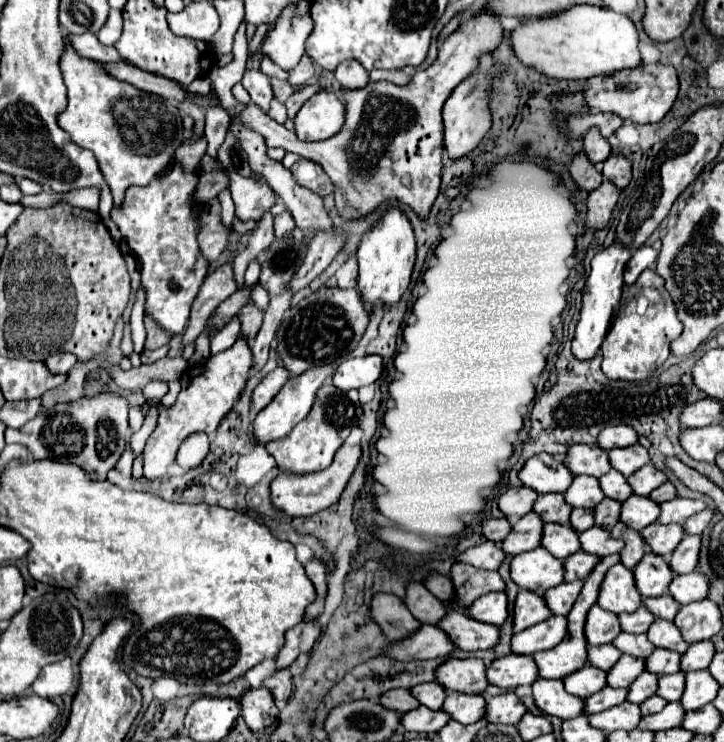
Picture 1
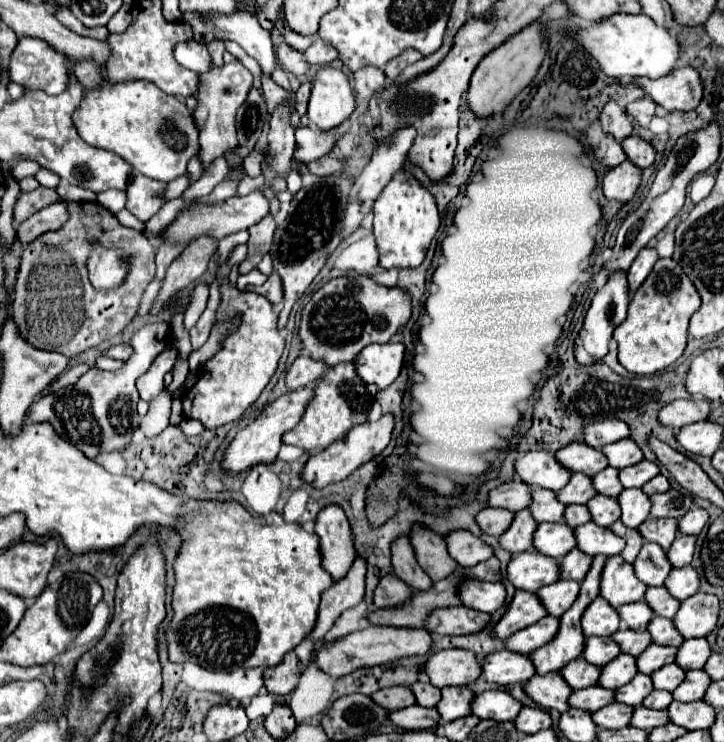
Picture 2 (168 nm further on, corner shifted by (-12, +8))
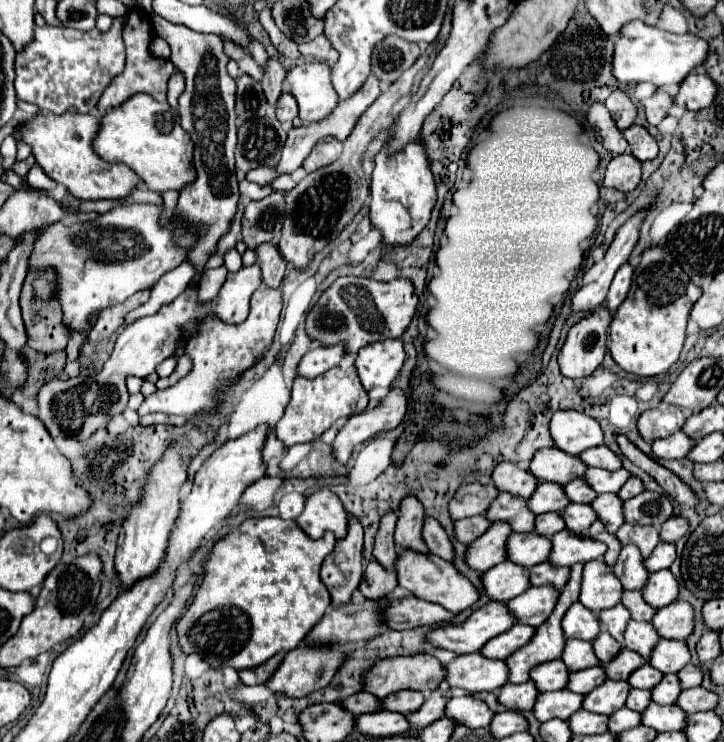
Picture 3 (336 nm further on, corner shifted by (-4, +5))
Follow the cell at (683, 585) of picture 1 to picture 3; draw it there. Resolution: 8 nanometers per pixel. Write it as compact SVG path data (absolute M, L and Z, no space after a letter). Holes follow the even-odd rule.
M668 569L656 571L648 577L646 587L642 589L642 597L654 609L666 607L666 605L674 603L678 597L678 581L674 579L674 575Z

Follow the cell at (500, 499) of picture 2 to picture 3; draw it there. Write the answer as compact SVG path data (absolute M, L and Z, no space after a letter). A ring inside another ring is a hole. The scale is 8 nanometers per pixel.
M470 483L470 485L460 485L454 497L448 503L450 517L464 519L464 517L474 517L474 515L484 515L484 509L492 503L492 497L496 497L496 487L494 485L482 485L482 483Z

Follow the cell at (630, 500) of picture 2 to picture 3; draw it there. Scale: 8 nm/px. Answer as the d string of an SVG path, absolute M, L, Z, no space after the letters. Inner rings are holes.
M614 493L596 495L596 499L590 505L596 511L598 519L604 523L604 529L608 533L616 533L618 527L624 523L624 517L622 517L622 501Z

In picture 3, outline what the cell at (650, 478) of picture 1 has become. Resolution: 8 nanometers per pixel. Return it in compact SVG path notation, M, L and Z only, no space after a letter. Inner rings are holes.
M586 469L584 481L588 481L588 485L596 493L618 493L628 475L630 473L626 469L618 469L612 473L606 469Z

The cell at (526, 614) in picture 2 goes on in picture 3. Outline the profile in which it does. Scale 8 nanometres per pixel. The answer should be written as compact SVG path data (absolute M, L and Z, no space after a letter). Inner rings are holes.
M490 601L478 611L474 611L460 625L442 625L434 627L426 633L426 641L438 649L452 651L456 655L476 653L482 649L486 641L508 631L512 627L512 617L508 617L508 609L504 603Z

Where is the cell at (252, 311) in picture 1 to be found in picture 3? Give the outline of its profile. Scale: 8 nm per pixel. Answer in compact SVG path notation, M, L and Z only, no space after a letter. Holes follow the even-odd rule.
M260 243L256 249L256 257L258 263L262 267L262 281L268 287L280 287L286 271L288 271L288 263L284 261L282 253L278 251L278 245L274 243Z

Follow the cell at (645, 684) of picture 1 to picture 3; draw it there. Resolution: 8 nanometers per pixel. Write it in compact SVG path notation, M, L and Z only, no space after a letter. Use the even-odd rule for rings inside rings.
M604 681L596 689L592 689L588 695L584 695L582 709L600 713L600 715L610 715L616 709L624 707L624 701L628 697L630 685L626 681Z

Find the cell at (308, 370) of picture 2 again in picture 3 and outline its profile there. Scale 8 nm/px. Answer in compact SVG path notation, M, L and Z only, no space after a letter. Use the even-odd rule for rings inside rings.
M338 343L338 345L318 345L316 349L308 351L300 365L298 365L298 375L304 377L318 377L322 373L326 373L328 369L340 365L340 361L346 357L346 345Z

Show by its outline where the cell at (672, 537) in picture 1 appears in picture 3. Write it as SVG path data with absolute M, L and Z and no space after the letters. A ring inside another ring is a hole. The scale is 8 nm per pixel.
M624 523L618 531L616 531L616 537L622 545L636 545L642 553L642 557L648 557L652 553L652 549L660 543L660 535L658 535L658 529L648 525L630 525L630 523Z

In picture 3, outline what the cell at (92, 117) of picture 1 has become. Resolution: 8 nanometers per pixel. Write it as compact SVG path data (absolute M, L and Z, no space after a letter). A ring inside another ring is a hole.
M138 93L120 109L112 109L108 117L100 119L100 133L94 139L96 153L108 163L124 163L148 185L150 191L182 191L196 181L192 161L194 145L188 133L180 127L178 111L168 103L152 101L146 93Z

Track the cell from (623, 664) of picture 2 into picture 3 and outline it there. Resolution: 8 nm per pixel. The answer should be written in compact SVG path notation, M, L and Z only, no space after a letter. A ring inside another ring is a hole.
M598 665L598 667L590 667L590 669L584 669L584 671L570 673L564 689L584 695L584 693L590 693L596 685L600 685L600 681L606 681L606 677L604 677L604 671Z

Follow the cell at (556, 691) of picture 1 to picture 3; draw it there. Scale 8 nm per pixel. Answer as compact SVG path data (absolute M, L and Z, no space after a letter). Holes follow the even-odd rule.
M532 681L520 683L520 685L502 685L500 693L498 693L498 703L502 703L506 709L510 711L526 711L532 709L532 705L536 703L536 687L532 685Z

